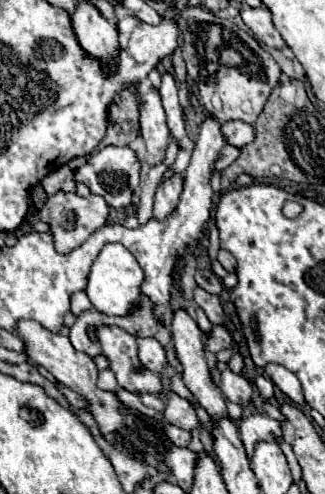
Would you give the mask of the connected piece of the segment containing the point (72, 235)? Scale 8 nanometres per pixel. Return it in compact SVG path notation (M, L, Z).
M56 192L54 196L46 198L46 204L42 206L42 210L38 210L38 216L42 222L46 222L50 226L50 234L54 238L54 248L58 250L58 254L70 254L74 248L82 246L82 242L86 242L86 238L94 230L98 230L106 224L108 204L104 202L102 196L96 196L96 194L82 198L78 194Z

